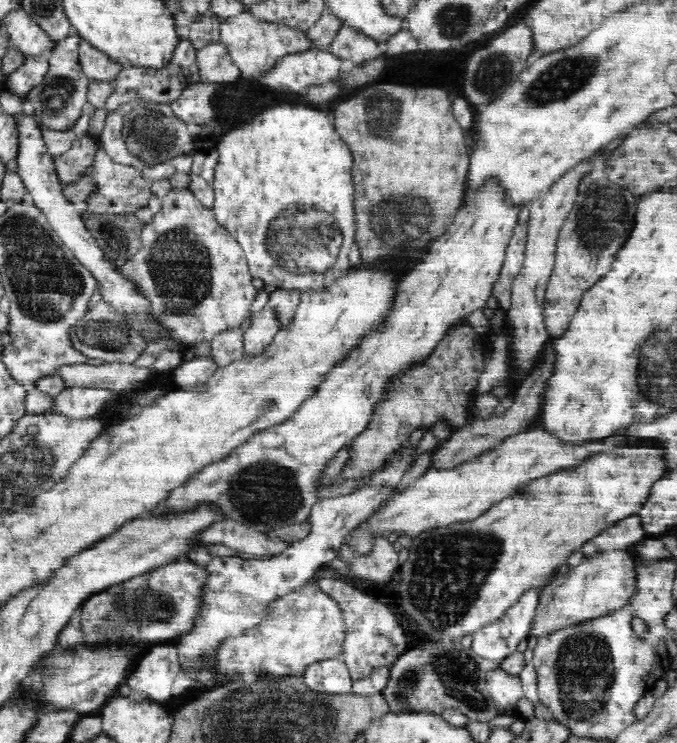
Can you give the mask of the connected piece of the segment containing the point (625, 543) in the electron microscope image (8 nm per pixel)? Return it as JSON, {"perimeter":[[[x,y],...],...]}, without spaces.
{"perimeter":[[[634,512],[628,518],[614,522],[614,526],[604,528],[596,538],[588,540],[580,551],[586,556],[609,551],[626,551],[648,536],[643,520],[640,520],[640,512]]]}

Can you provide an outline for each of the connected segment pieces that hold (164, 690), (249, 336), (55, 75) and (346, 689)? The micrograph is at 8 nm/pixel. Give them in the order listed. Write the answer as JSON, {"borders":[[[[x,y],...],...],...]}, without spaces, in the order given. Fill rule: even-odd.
{"borders":[[[[172,643],[155,644],[144,656],[139,656],[125,684],[134,693],[143,692],[153,702],[168,702],[180,665]]],[[[267,305],[251,320],[250,327],[242,334],[244,355],[262,356],[278,331],[278,320],[274,317],[272,307]]],[[[72,33],[66,40],[61,40],[47,54],[49,63],[47,74],[31,92],[24,96],[25,104],[38,120],[40,130],[49,132],[72,132],[76,123],[84,114],[89,103],[88,91],[91,86],[89,79],[82,73],[78,59],[78,34]]],[[[342,658],[311,664],[305,673],[302,678],[312,691],[331,695],[343,695],[352,691],[354,679],[349,666]]]]}

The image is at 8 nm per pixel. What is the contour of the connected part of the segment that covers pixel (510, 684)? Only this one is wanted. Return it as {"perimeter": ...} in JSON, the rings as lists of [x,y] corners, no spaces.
{"perimeter":[[[500,668],[488,671],[487,690],[500,715],[516,715],[519,702],[525,697],[519,676],[507,674]]]}

